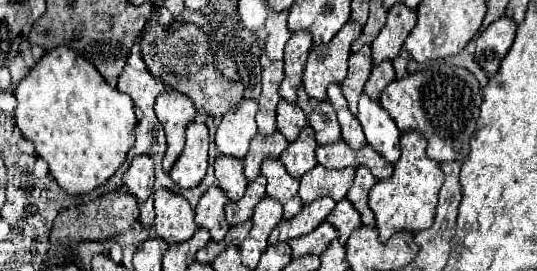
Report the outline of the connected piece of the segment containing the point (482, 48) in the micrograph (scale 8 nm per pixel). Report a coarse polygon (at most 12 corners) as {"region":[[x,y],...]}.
{"region":[[500,17],[476,39],[476,63],[494,75],[516,37]]}

